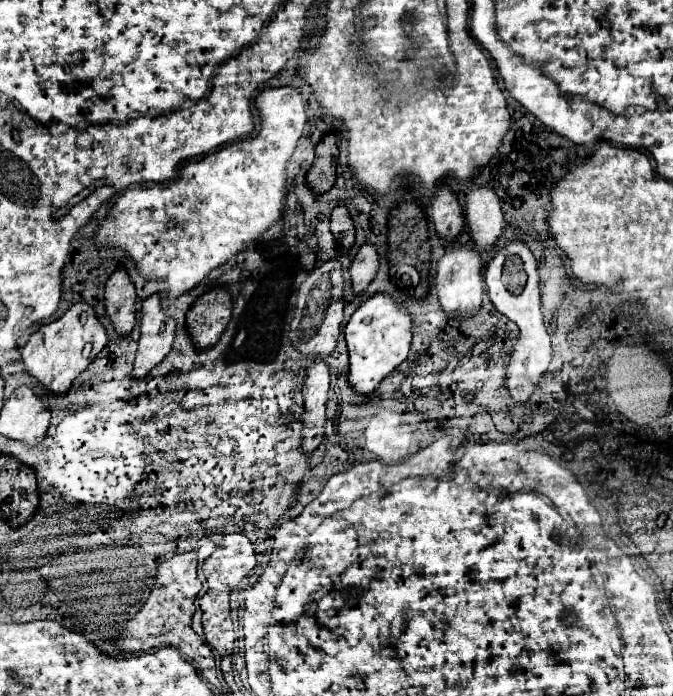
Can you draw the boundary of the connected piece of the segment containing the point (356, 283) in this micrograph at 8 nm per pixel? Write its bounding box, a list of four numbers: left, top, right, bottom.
[349,244,379,294]

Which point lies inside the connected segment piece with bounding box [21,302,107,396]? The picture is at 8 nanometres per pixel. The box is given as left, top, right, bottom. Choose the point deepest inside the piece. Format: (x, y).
(57, 353)

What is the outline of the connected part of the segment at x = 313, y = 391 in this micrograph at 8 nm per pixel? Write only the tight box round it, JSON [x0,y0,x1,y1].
[301,360,329,456]

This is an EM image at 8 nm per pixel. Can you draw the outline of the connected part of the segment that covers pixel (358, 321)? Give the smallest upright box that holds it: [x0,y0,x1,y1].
[345,294,411,396]

